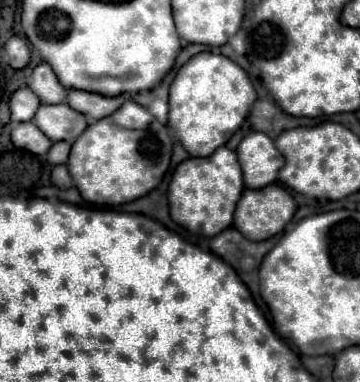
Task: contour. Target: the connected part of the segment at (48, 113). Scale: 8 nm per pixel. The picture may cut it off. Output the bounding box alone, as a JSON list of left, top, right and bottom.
[32,105,86,141]

